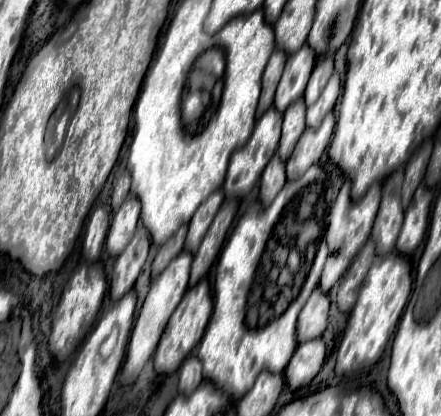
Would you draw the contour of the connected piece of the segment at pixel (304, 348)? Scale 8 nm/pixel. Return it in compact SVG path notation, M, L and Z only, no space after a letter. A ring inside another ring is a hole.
M313 339L313 343L297 345L293 359L285 369L285 379L291 391L305 387L313 381L325 361L325 343L323 339Z

